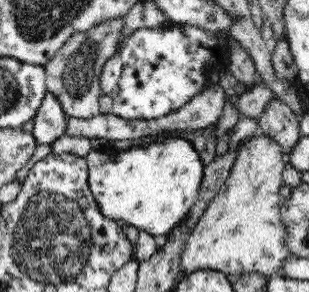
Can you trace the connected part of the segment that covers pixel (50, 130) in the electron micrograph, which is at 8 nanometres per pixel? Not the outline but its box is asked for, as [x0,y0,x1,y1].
[32,92,68,147]

